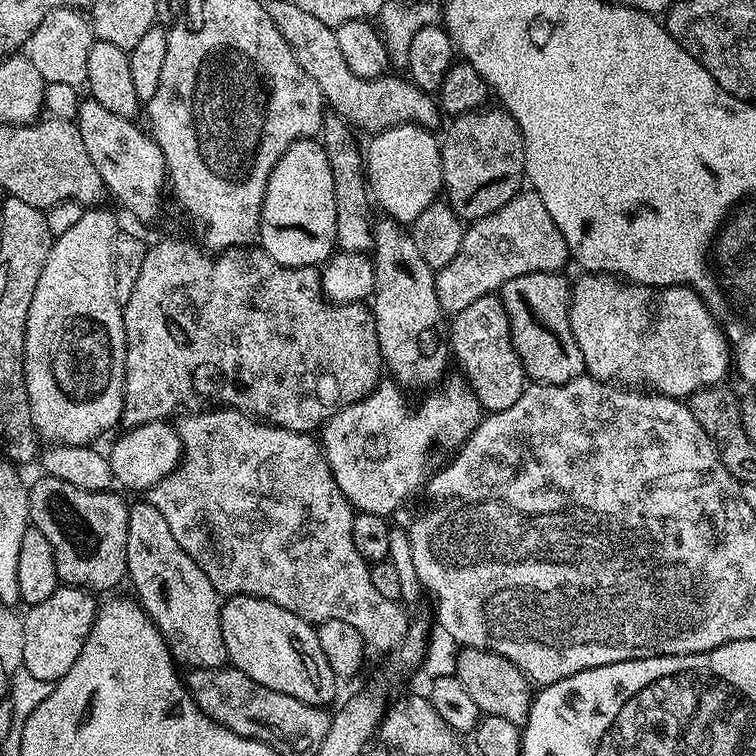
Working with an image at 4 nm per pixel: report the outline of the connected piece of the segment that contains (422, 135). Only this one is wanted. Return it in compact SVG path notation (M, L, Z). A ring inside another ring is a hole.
M399 124L396 127L385 128L383 131L375 133L369 140L364 150L365 157L365 177L369 186L369 193L373 198L373 201L382 209L386 210L385 215L389 219L394 219L403 224L411 224L418 218L418 215L422 214L423 210L426 210L426 206L435 203L435 200L439 197L441 190L443 189L443 180L441 178L441 152L440 143L436 134L431 129L421 127L419 124Z

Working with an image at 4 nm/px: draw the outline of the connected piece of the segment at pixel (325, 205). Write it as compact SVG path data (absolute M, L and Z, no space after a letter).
M319 139L295 140L278 158L262 202L258 244L287 268L316 268L332 256L336 248L334 174L330 174L328 155Z

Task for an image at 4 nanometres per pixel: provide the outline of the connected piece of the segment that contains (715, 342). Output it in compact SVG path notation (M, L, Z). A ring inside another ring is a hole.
M584 274L581 277L577 284L575 281L571 285L568 317L578 350L582 350L587 375L620 386L643 386L659 395L677 398L687 398L703 388L725 383L724 375L734 364L730 345L720 325L713 321L704 299L695 290L683 286L647 288L607 274Z

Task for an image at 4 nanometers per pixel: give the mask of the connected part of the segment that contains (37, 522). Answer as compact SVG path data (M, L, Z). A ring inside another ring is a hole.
M41 475L39 479L28 488L30 524L46 534L61 581L93 594L108 592L125 583L129 505L112 490L91 492L78 490L78 486L62 482L62 478Z

